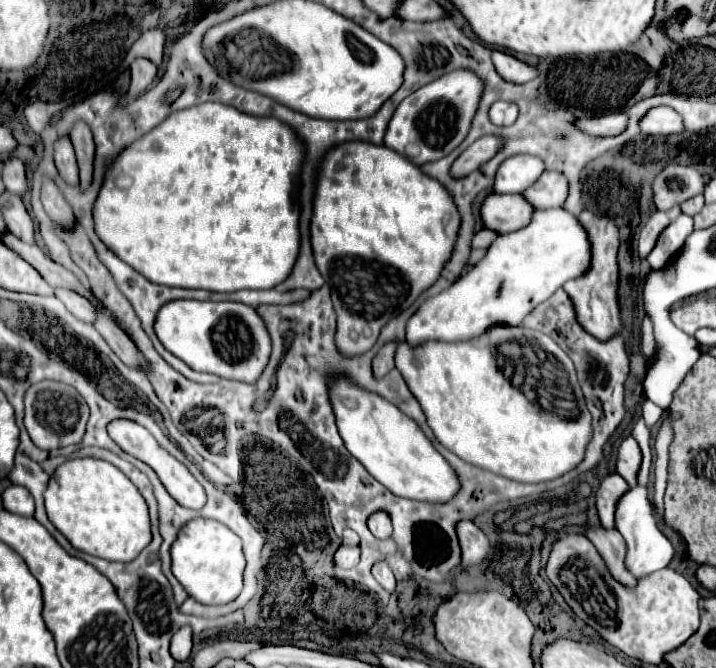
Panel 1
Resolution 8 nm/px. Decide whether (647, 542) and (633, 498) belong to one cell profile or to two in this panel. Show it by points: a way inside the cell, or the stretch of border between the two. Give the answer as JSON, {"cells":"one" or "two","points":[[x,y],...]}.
{"cells":"one","points":[[642,520]]}

